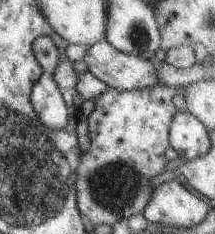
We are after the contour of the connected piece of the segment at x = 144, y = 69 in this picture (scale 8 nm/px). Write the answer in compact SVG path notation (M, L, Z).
M104 39L91 45L82 60L98 80L118 92L162 85L154 59L120 52Z

